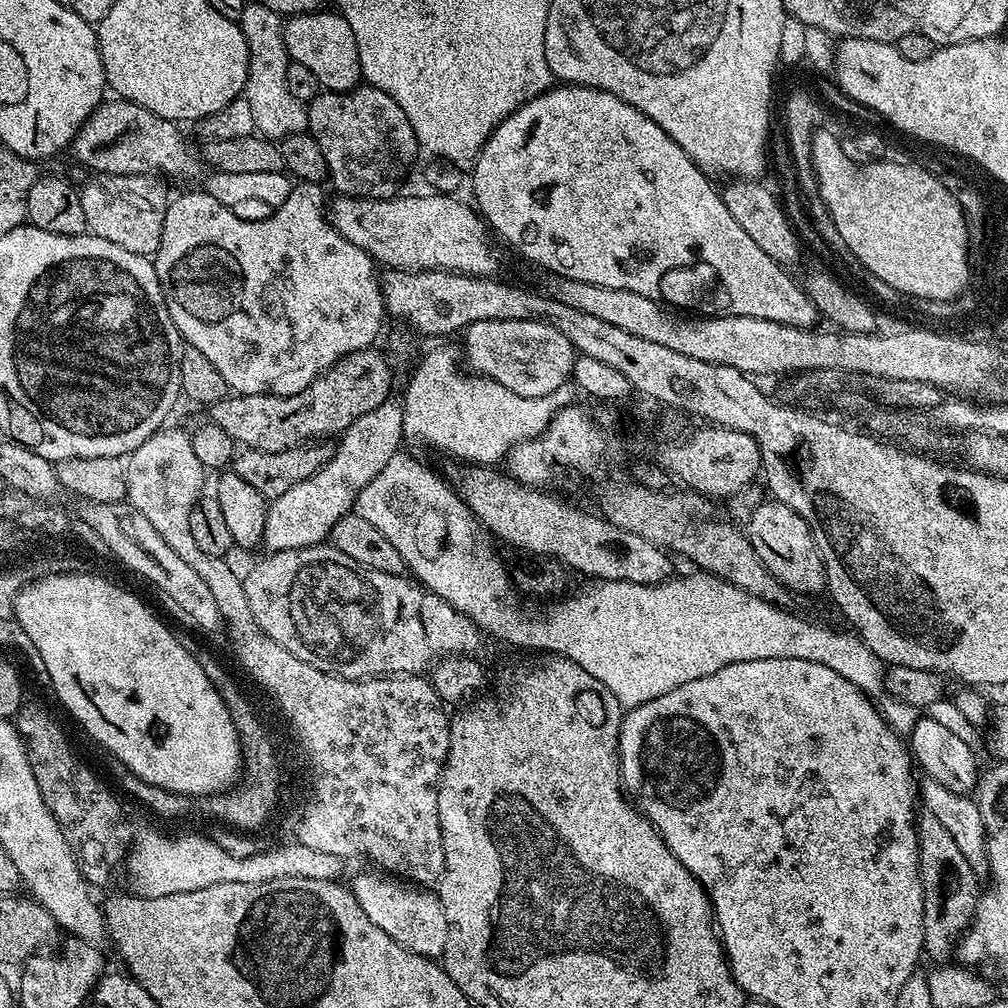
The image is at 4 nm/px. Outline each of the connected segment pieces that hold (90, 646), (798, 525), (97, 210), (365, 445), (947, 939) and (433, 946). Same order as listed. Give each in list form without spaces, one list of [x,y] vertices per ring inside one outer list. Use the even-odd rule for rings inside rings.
[[[85,570],[83,572],[62,572],[45,575],[35,586],[27,586],[17,594],[14,609],[14,619],[20,624],[22,630],[30,636],[30,642],[38,650],[44,663],[43,675],[48,675],[52,688],[56,691],[58,699],[64,703],[64,708],[88,731],[92,740],[97,740],[110,755],[125,764],[127,771],[142,779],[145,784],[160,787],[163,792],[172,792],[176,796],[215,796],[223,794],[241,779],[244,754],[240,742],[240,735],[232,721],[230,710],[220,696],[220,692],[206,678],[206,670],[196,660],[196,653],[187,648],[138,597],[124,588],[119,588],[112,580],[104,576],[95,576],[96,572]]]
[[[771,498],[765,499],[754,510],[754,514],[746,522],[746,535],[758,558],[793,594],[805,592],[812,596],[815,592],[823,593],[826,588],[824,575],[824,558],[820,555],[820,548],[807,522],[790,506],[780,504]]]
[[[96,174],[79,189],[82,198],[82,211],[86,213],[88,232],[98,238],[106,238],[106,242],[114,242],[114,246],[122,246],[122,250],[130,250],[130,254],[155,257],[158,246],[162,242],[162,222],[170,203],[170,195],[164,189],[165,181],[156,174],[130,174],[129,176],[106,176]]]
[[[396,398],[383,400],[374,410],[355,419],[341,433],[331,458],[310,478],[298,482],[271,501],[264,527],[263,545],[270,552],[308,548],[323,543],[336,522],[355,507],[358,494],[381,473],[404,437],[404,407]]]
[[[925,811],[922,816],[921,820],[919,817],[915,821],[915,826],[924,899],[924,952],[932,962],[948,962],[953,959],[960,937],[967,932],[976,917],[976,908],[980,905],[982,895],[981,881],[976,872],[970,870],[970,862],[966,862],[962,850],[958,850],[952,835],[938,822],[935,814]]]
[[[371,871],[358,875],[350,884],[363,913],[404,948],[419,956],[441,957],[448,937],[448,923],[439,895],[423,885],[403,880],[391,873]]]

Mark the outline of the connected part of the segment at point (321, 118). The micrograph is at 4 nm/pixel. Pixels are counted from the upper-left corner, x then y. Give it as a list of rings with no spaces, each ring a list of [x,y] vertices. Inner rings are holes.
[[[360,84],[351,92],[323,91],[309,101],[308,132],[326,158],[329,181],[339,195],[367,200],[391,199],[420,147],[398,102],[385,91]]]

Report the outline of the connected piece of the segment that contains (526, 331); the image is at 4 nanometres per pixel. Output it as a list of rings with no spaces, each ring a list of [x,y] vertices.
[[[479,320],[464,329],[462,339],[462,356],[473,373],[497,380],[506,390],[522,394],[522,398],[542,398],[542,394],[558,390],[577,357],[571,342],[543,320]]]

